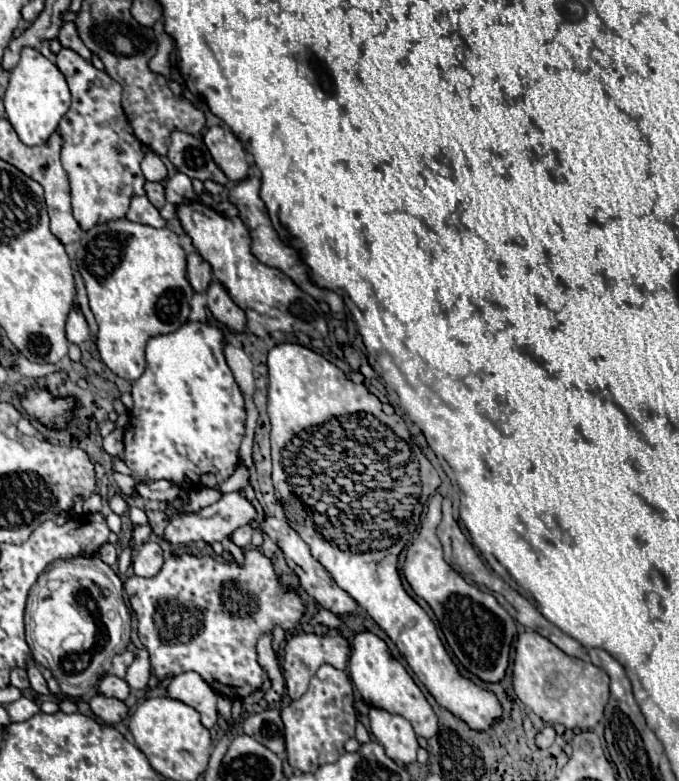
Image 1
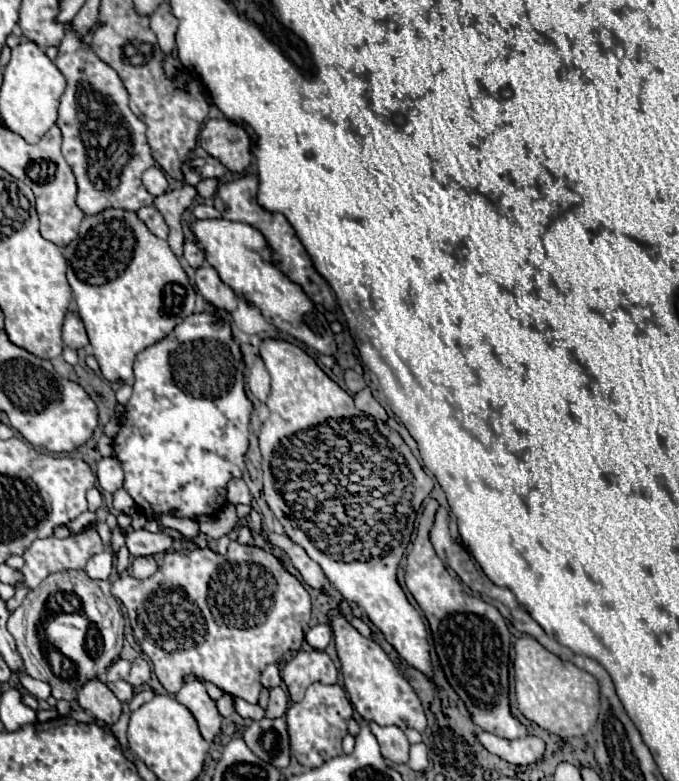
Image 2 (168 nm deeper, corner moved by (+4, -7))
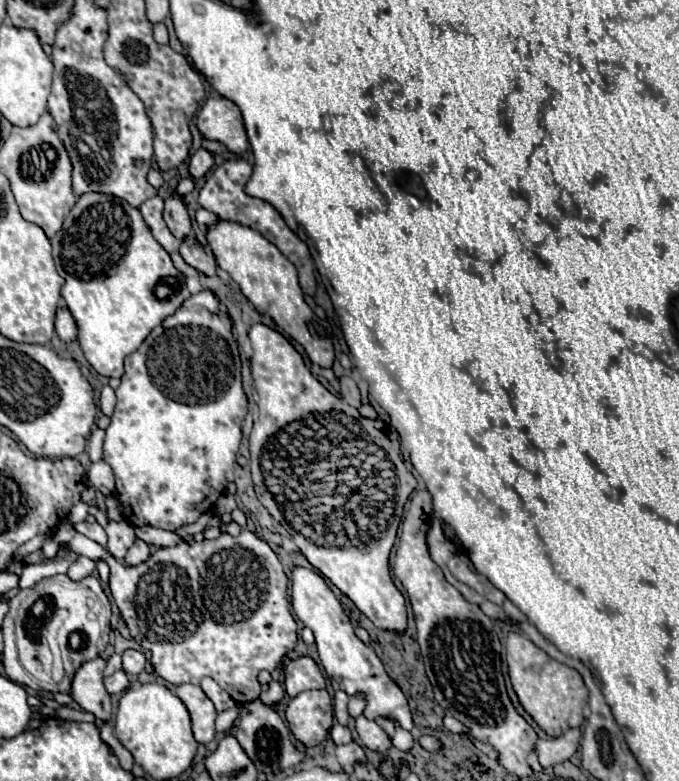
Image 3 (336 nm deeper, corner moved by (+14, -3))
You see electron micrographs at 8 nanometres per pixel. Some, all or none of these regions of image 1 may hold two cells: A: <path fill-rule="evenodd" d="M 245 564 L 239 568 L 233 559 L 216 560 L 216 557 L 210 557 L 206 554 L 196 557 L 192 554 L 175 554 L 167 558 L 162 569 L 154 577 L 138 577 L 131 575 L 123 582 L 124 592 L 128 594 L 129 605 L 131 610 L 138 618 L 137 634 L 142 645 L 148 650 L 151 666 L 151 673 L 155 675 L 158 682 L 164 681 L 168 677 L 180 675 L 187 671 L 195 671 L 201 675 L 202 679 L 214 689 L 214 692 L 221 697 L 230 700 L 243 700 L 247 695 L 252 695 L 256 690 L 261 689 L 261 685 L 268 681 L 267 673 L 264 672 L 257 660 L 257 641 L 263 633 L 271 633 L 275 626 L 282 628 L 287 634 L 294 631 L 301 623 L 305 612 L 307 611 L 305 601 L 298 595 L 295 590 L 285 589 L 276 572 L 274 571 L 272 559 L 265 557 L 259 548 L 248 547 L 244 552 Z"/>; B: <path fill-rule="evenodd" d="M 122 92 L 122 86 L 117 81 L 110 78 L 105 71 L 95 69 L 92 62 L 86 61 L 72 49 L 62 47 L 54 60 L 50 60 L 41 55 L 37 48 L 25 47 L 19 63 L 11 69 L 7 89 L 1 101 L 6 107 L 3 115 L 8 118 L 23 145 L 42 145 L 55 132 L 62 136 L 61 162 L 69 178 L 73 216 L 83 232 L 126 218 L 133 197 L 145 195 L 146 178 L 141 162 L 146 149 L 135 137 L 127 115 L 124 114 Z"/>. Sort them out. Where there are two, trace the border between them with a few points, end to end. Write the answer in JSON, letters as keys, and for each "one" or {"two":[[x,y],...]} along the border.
{"A":"one","B":{"two":[[54,60],[70,94],[69,107],[59,120],[57,131]]}}

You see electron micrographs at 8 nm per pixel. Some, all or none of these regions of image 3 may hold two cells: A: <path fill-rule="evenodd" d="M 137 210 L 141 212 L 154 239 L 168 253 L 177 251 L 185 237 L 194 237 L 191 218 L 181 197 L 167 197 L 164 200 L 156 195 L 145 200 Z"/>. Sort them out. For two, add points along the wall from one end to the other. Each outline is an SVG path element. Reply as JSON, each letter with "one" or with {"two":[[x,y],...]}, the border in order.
{"A":{"two":[[164,200],[162,209],[163,221],[169,231],[180,241]]}}

